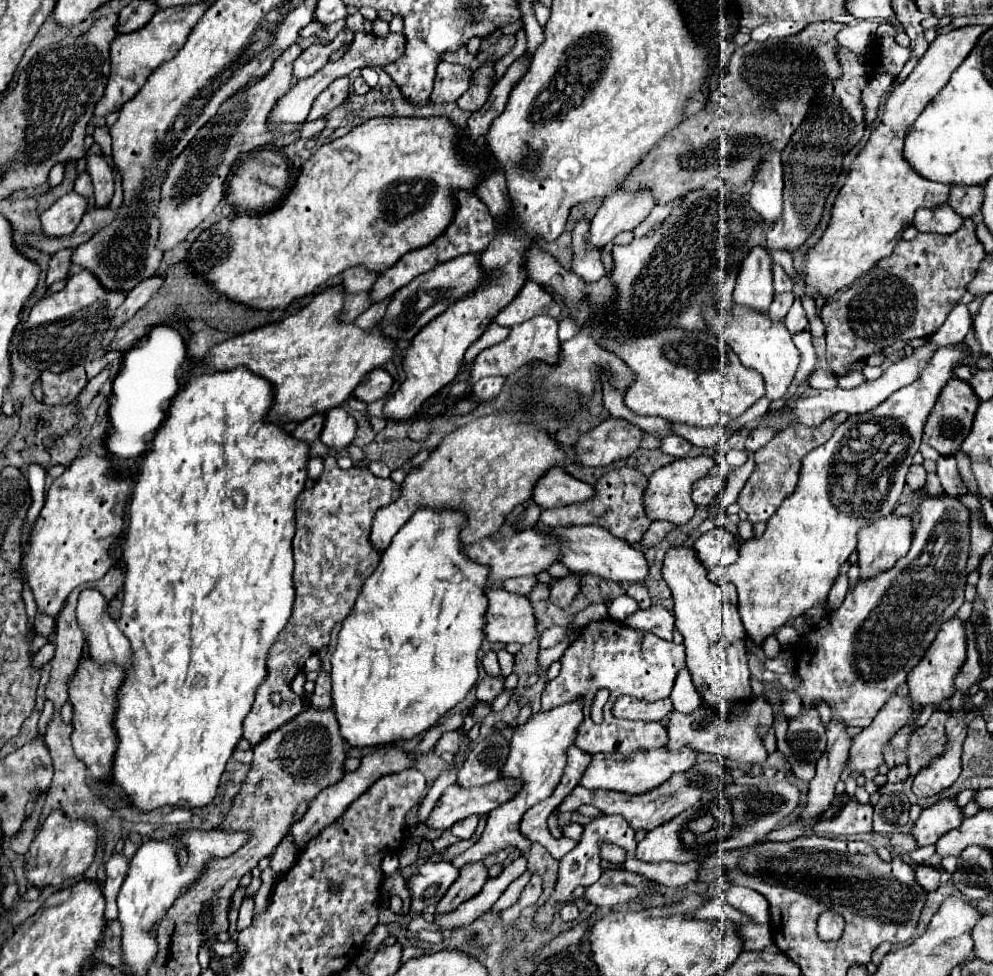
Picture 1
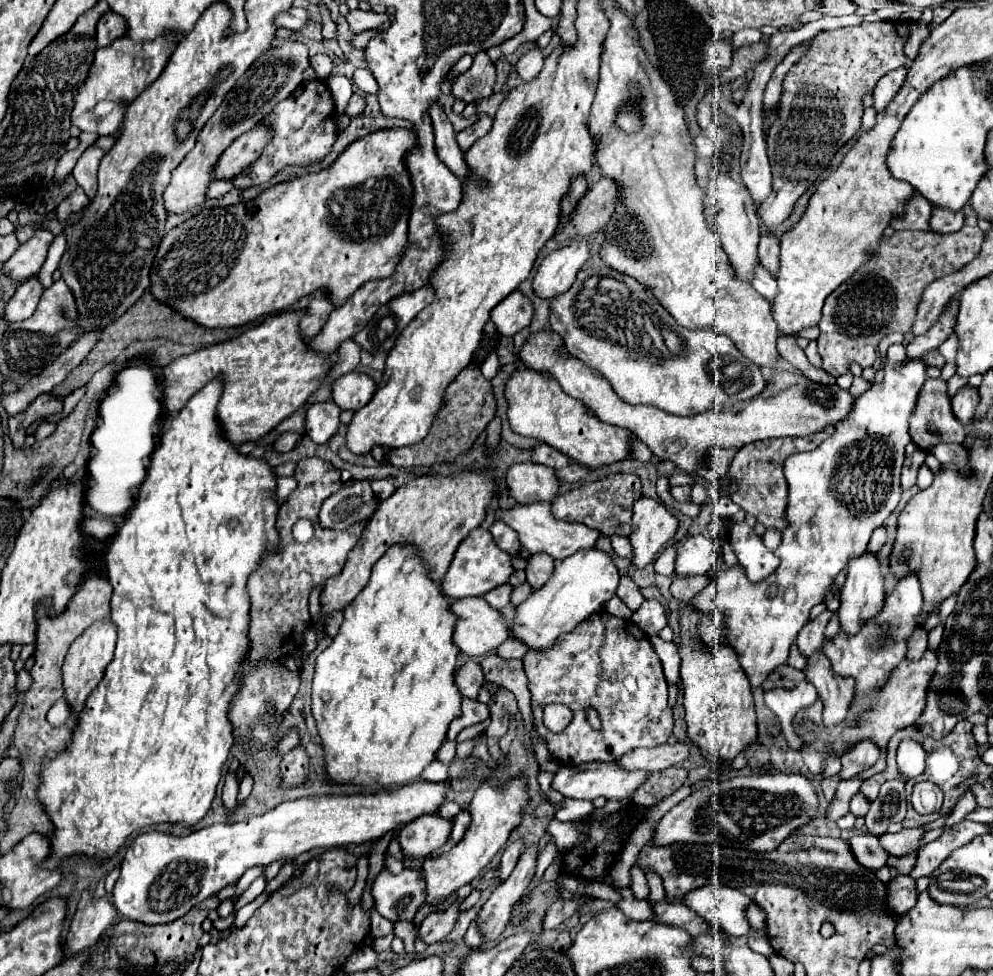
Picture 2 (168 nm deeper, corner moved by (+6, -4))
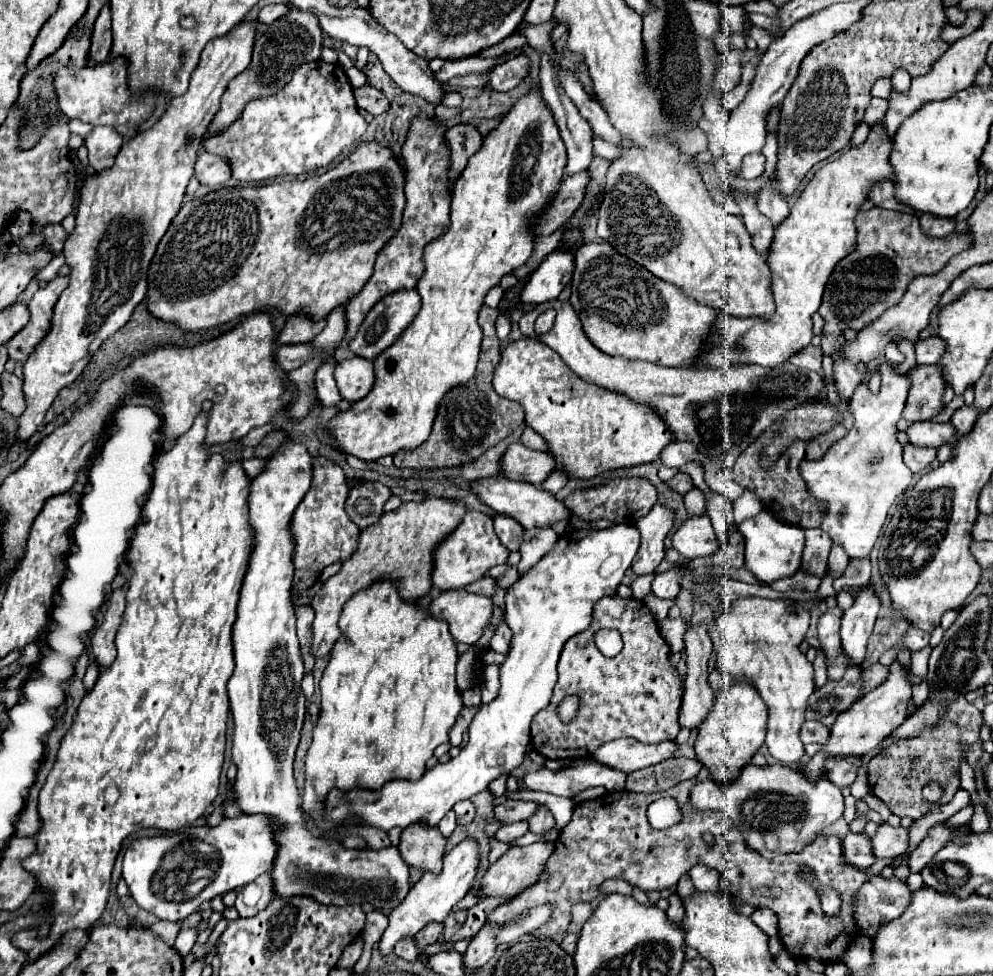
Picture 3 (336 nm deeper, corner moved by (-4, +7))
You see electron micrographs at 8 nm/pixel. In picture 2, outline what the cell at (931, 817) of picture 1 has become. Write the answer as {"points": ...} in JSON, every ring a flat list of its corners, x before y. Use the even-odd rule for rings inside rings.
{"points":[[922,827,914,829,902,829,898,833,884,833,880,835,880,847,890,855,890,857,904,857,914,853,920,847,920,837,924,835]]}

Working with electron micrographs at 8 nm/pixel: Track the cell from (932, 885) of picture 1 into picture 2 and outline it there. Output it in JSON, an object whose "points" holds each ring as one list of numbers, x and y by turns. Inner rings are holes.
{"points":[[896,875,888,881,888,913,900,917,914,907,918,897,914,885,914,879,908,875]]}

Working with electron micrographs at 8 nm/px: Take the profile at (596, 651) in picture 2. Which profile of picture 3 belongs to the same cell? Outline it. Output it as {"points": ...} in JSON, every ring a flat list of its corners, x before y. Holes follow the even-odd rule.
{"points":[[618,596,598,600,590,628,572,636,560,654,558,682,552,700,546,710,538,712,532,720,534,748,546,758,564,760,590,756,598,746,624,736,636,738,644,744,674,740,680,730,678,712,684,688,668,656,670,646,660,636,654,616,640,600,622,600],[604,628,622,634,624,648,614,658,606,658,594,642,596,632],[568,694,580,698,580,710,572,722,562,724,556,716,556,706]]}

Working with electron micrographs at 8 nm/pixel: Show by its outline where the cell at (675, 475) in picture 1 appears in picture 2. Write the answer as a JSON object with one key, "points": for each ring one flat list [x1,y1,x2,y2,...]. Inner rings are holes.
{"points":[[640,497,632,515,632,565,644,569,652,563,656,553,674,537,676,529,676,517,662,503,650,497]]}

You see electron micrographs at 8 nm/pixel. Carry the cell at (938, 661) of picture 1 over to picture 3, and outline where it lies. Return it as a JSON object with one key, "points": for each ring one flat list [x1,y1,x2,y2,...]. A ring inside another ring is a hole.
{"points":[[894,662,890,666,888,678,876,686,874,690,866,692,862,698,858,698,848,710,840,712,834,726,830,728,830,740,824,746,822,754,816,754,808,764,798,766,808,778,818,778,824,772,824,756,846,756,846,754,872,754,876,752,882,738,886,738,894,728,898,728,910,714,908,714,908,700,912,698,914,684,910,682,910,670,902,666,900,662]]}

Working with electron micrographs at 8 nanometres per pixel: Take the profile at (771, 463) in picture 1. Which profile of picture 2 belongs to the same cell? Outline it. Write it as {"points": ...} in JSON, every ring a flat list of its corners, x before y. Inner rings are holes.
{"points":[[826,427,822,433,814,437,780,437,780,439,764,439,758,443,744,445,736,457,730,463,728,469,728,483,736,483,736,491,730,495,730,499,740,505,746,513,754,515,760,525,766,529,780,529,784,531,788,527,786,521,786,505,788,505,788,489,784,479,784,461,788,455,796,451,812,451,814,443,822,443,826,437,832,435,834,427]]}

